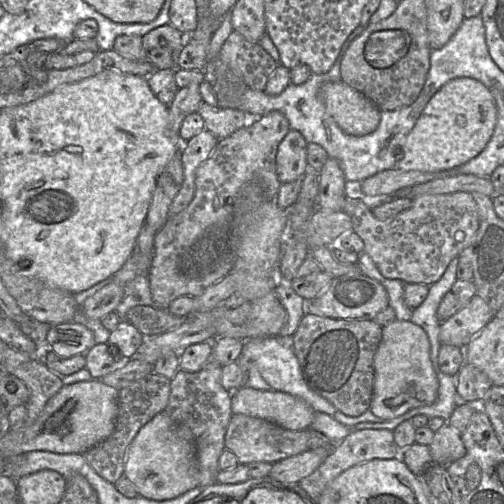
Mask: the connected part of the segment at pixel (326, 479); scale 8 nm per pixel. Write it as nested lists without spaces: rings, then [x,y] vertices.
[[[364,429],[351,431],[342,441],[334,445],[328,457],[312,474],[299,481],[299,485],[317,503],[325,488],[345,470],[373,459],[400,458],[400,450],[395,443],[394,434],[391,430]]]

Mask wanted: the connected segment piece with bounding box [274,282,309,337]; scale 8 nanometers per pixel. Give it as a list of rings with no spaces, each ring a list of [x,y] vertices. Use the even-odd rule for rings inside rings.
[[[279,282],[274,292],[287,312],[287,321],[281,328],[278,337],[292,337],[300,320],[307,312],[309,301],[299,296],[286,282]]]

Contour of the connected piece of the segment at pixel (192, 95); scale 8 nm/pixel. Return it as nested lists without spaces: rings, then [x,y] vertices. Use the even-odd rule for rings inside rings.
[[[192,82],[178,89],[174,100],[168,105],[169,131],[177,138],[179,138],[180,127],[185,117],[197,112],[203,101],[199,87],[200,84]]]

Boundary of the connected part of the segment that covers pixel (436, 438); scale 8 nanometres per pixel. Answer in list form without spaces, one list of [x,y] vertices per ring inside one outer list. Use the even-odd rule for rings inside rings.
[[[448,424],[434,432],[428,445],[434,463],[448,466],[465,455],[466,449],[461,434]]]

